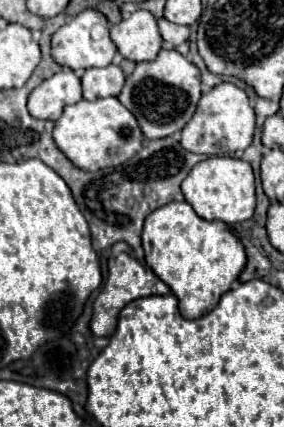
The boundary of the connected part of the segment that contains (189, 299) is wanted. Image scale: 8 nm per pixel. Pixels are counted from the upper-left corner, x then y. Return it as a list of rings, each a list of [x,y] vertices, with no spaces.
[[[187,201],[167,203],[155,209],[145,219],[141,239],[147,265],[177,295],[179,311],[185,319],[207,315],[219,303],[221,295],[231,289],[231,283],[247,263],[247,253],[233,227],[219,219],[207,221],[199,217]]]

